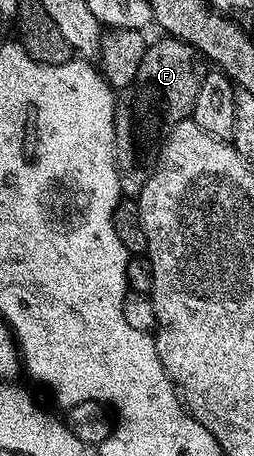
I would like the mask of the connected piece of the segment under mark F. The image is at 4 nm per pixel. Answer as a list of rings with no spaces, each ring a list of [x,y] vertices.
[[[161,38],[146,47],[139,74],[116,97],[113,113],[113,161],[122,193],[136,198],[147,182],[157,156],[161,153],[169,132],[179,122],[190,119],[195,106],[195,94],[206,74],[207,64],[196,48],[182,40]]]

